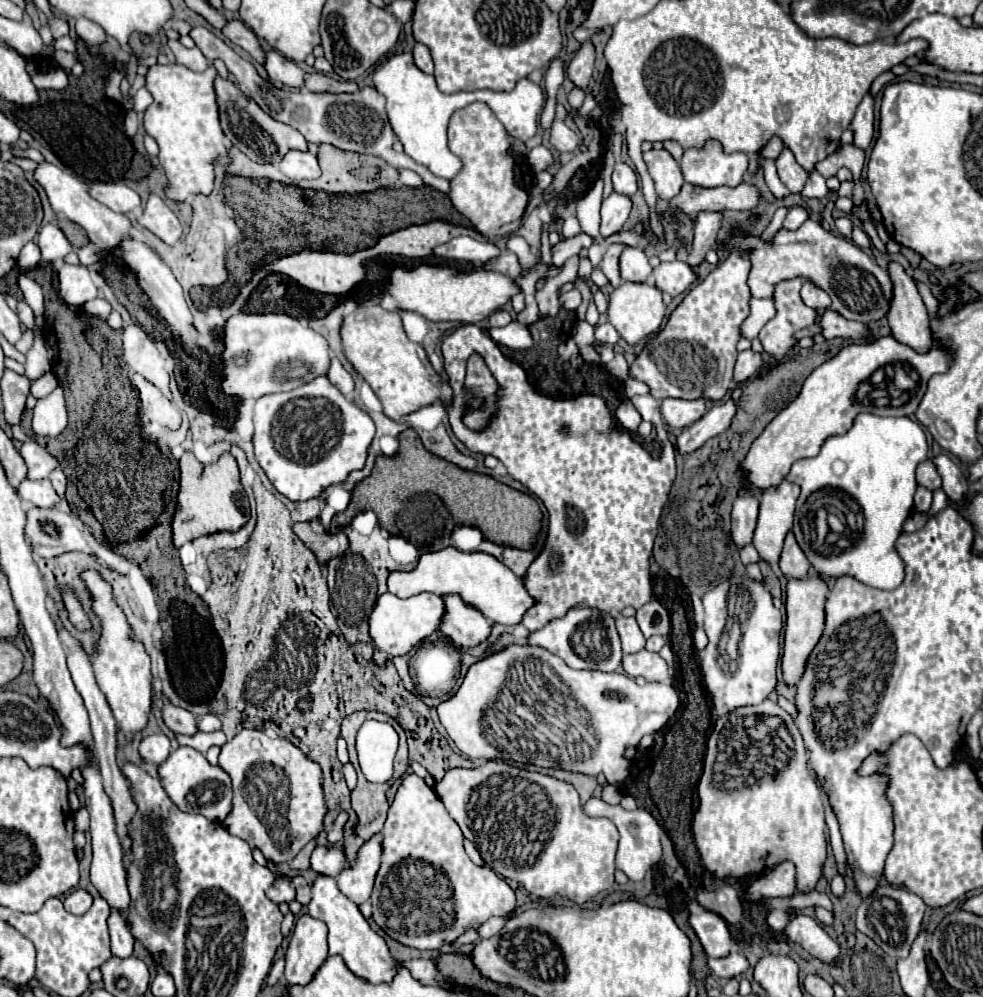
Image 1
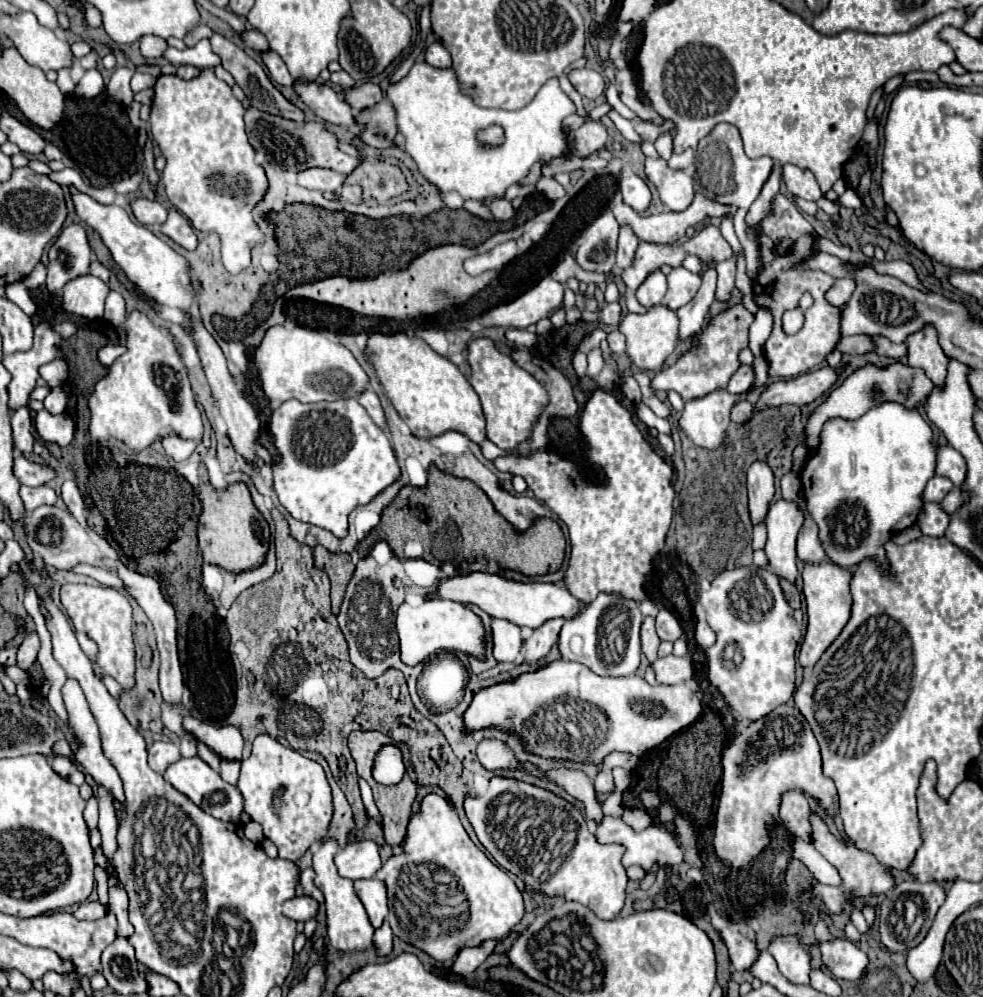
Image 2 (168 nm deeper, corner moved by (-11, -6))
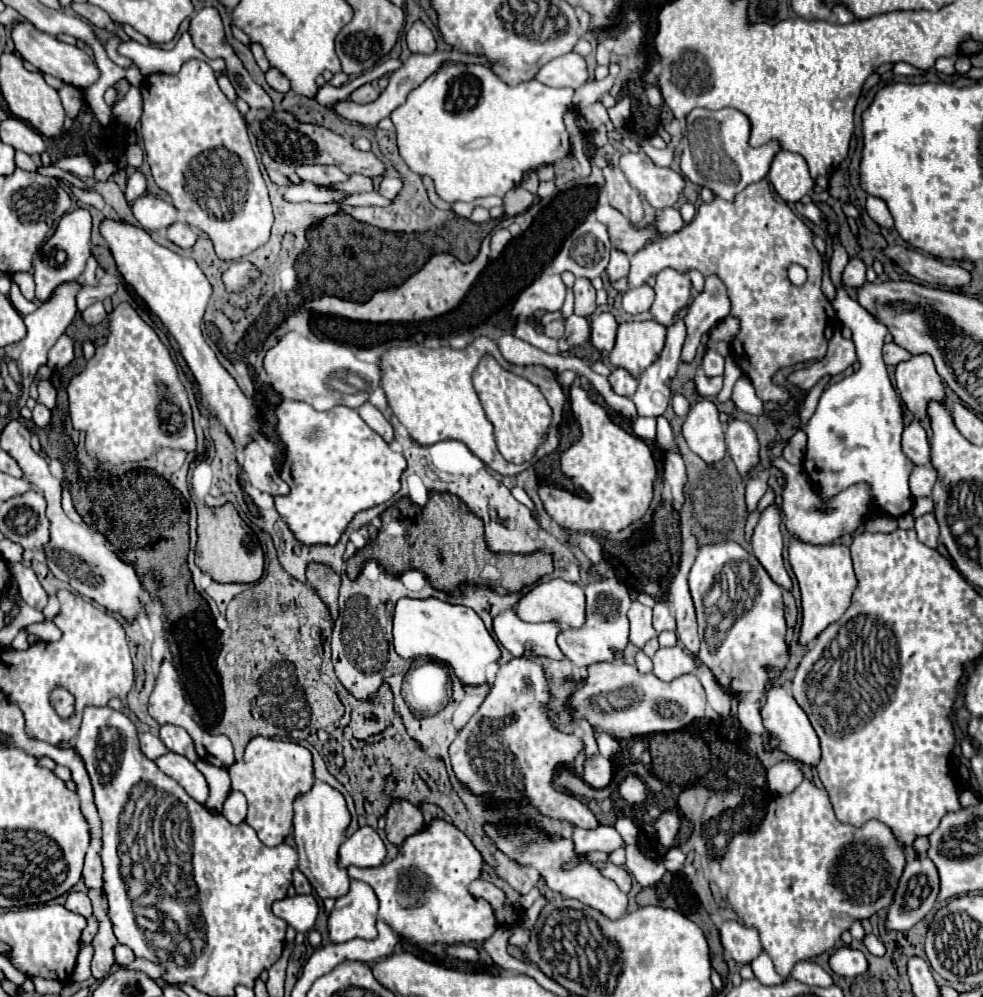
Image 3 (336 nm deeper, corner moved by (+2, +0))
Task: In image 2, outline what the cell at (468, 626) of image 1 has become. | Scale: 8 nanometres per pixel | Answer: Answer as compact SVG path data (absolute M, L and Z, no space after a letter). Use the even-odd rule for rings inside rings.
M493 618L491 632L493 632L493 658L497 662L513 662L519 656L523 644L519 626L507 620Z

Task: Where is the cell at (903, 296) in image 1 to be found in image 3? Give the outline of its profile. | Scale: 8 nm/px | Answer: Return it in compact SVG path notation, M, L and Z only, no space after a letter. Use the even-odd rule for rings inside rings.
M928 354L912 356L896 368L896 388L904 406L918 420L928 418L930 402L948 402L944 382L938 378L934 362Z

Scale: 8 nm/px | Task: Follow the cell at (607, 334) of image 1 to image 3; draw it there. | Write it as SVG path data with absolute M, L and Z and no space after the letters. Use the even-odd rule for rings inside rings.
M604 312L600 316L594 316L590 322L590 342L600 352L610 352L614 348L618 322L610 312Z

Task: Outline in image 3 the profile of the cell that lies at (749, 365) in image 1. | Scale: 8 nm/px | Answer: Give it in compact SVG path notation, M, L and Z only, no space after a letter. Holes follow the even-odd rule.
M696 374L694 384L696 384L698 396L702 396L702 398L714 398L722 390L722 378L720 376L718 378L708 378L704 374Z

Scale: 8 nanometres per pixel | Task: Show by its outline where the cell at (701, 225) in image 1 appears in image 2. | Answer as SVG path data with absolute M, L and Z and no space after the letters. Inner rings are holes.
M715 268L703 270L701 278L703 278L703 284L697 290L695 298L677 310L677 316L681 322L679 324L679 336L681 338L689 338L689 336L695 336L701 332L701 328L705 326L709 306L715 298L715 282L717 282Z

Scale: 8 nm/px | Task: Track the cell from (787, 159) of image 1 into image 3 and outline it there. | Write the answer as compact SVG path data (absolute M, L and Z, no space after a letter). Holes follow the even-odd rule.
M780 150L772 162L768 180L778 196L786 202L798 202L804 194L810 194L814 180L808 174L808 164L800 154Z

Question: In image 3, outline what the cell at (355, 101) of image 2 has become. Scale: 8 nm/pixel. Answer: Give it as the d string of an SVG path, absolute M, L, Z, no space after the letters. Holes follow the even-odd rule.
M364 84L364 86L358 88L356 92L352 92L350 100L356 102L356 104L368 104L368 102L376 100L378 96L380 96L380 90L378 90L378 88L374 88L372 84Z

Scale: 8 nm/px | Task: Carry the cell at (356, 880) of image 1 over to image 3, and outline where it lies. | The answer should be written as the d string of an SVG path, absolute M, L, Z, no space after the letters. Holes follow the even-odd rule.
M352 880L348 894L340 896L328 916L328 934L334 944L352 938L374 940L376 932L378 898L368 884Z

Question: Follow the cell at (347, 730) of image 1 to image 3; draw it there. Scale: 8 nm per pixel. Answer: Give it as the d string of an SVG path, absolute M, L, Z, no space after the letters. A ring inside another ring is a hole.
M398 800L388 808L386 834L390 842L394 842L396 846L402 846L408 836L420 830L424 830L424 818L416 806L412 806L410 802L406 804L404 800Z

